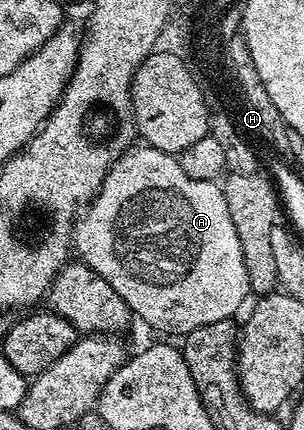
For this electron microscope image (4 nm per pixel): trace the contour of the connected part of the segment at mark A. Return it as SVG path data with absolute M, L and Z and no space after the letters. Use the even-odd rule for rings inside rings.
M132 146L121 154L117 162L105 174L105 182L99 187L99 193L94 200L82 209L81 215L76 219L73 229L73 248L78 259L82 263L88 264L131 309L136 317L139 316L151 328L156 328L159 332L168 332L171 336L182 338L188 332L197 330L197 326L209 326L209 322L221 322L232 319L235 311L243 304L243 299L249 296L251 287L249 286L249 274L245 270L245 258L241 250L241 238L237 236L237 226L233 226L233 218L229 218L229 206L223 197L223 189L214 180L198 180L189 178L185 170L181 170L178 159L170 152L162 152L156 148L146 146Z

